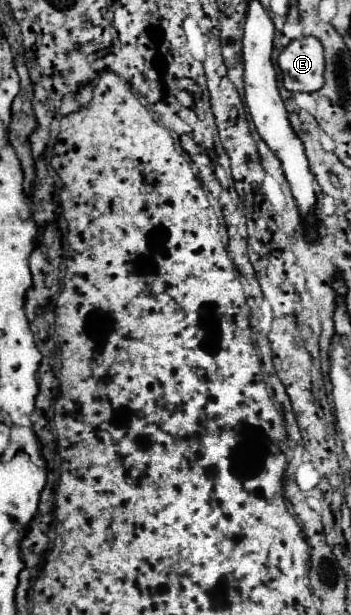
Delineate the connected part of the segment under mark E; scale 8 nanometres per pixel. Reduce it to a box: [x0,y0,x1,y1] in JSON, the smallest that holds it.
[277,37,325,91]

